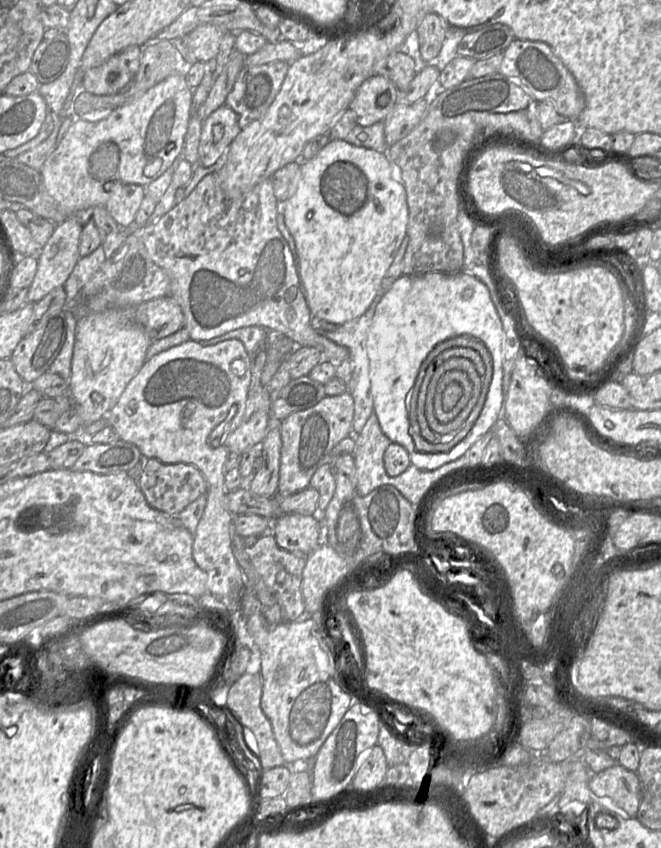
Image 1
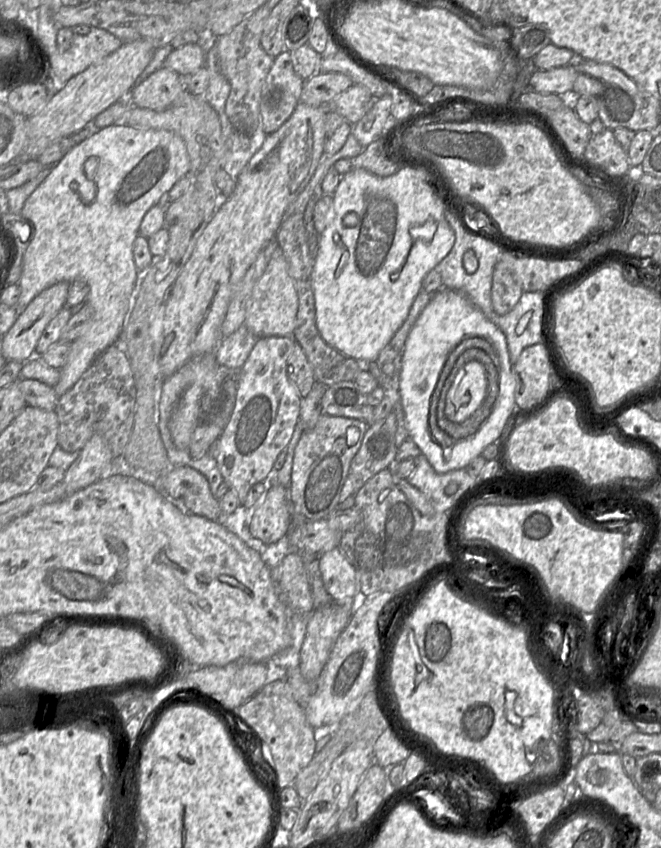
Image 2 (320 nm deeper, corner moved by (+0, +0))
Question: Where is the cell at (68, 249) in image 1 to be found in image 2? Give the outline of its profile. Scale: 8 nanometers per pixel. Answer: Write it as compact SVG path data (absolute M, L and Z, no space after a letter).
M58 282L38 294L1 338L6 362L24 363L35 356L36 344L48 323L65 306L69 282Z

